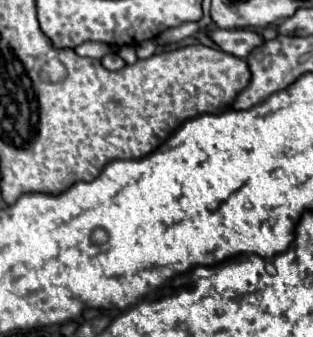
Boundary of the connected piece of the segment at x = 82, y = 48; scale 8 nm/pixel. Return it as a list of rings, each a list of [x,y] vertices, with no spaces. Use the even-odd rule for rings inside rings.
[[[86,41],[86,43],[82,43],[82,45],[78,45],[76,49],[74,49],[78,55],[82,55],[82,57],[92,57],[92,59],[102,59],[104,55],[110,55],[114,49],[110,47],[110,45],[106,45],[106,43],[96,43],[96,41]]]

